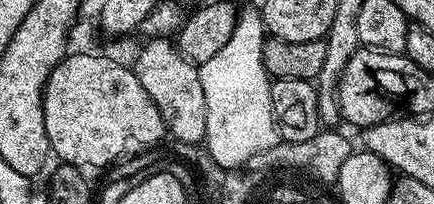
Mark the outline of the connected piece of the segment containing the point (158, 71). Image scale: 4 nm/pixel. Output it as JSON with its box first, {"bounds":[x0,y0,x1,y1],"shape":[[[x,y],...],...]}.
{"bounds":[132,38,206,145],"shape":[[[150,38],[138,52],[138,61],[132,64],[136,78],[140,78],[140,86],[148,90],[148,98],[160,110],[162,121],[166,124],[167,133],[175,136],[182,144],[201,145],[206,139],[206,103],[204,102],[204,86],[198,77],[199,69],[186,60],[178,52],[177,47],[166,38]]]}

